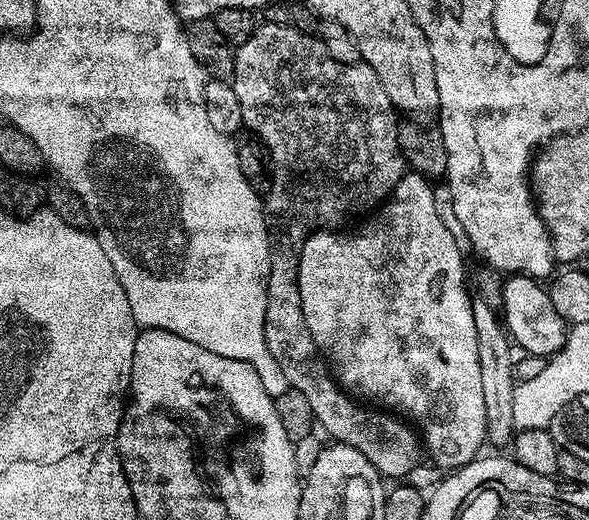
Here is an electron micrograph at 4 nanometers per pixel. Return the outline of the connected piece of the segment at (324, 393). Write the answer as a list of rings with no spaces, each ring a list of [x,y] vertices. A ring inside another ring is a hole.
[[[264,22],[257,25],[256,31],[250,36],[250,40],[246,40],[241,46],[235,47],[235,51],[236,73],[231,79],[231,84],[234,92],[238,92],[238,104],[242,104],[242,120],[244,121],[244,126],[251,133],[257,134],[260,141],[263,142],[265,148],[268,150],[270,159],[270,185],[267,187],[267,190],[269,189],[268,198],[266,194],[266,197],[263,199],[266,221],[268,223],[268,237],[272,243],[270,272],[268,273],[268,283],[266,284],[266,324],[264,325],[266,348],[270,348],[270,356],[274,356],[274,360],[278,360],[278,368],[282,368],[282,376],[286,376],[289,387],[302,392],[302,396],[306,396],[307,402],[310,403],[310,412],[314,412],[314,416],[316,417],[315,425],[319,429],[321,426],[329,434],[329,439],[332,442],[360,444],[363,443],[363,438],[368,434],[368,446],[366,445],[366,449],[364,450],[366,460],[370,460],[370,464],[374,464],[374,468],[381,478],[385,480],[391,480],[391,478],[396,478],[392,480],[405,479],[410,472],[410,468],[421,465],[422,462],[422,442],[418,437],[417,431],[407,421],[401,420],[392,412],[376,412],[380,414],[374,415],[368,422],[368,414],[363,410],[365,407],[357,399],[353,398],[351,394],[345,392],[340,383],[332,377],[320,351],[317,350],[314,340],[310,336],[310,328],[306,328],[304,317],[302,316],[302,308],[300,307],[300,297],[298,296],[298,260],[300,259],[300,249],[304,241],[307,240],[308,235],[321,228],[335,227],[337,225],[335,222],[351,208],[352,202],[383,203],[402,180],[402,176],[406,172],[406,159],[398,144],[398,111],[392,105],[390,96],[386,96],[386,88],[382,88],[382,80],[378,80],[374,68],[370,68],[367,62],[363,60],[354,64],[342,64],[338,60],[334,60],[334,56],[330,56],[326,52],[326,44],[322,44],[319,37],[315,34],[303,34],[294,28],[286,28],[282,24]]]

